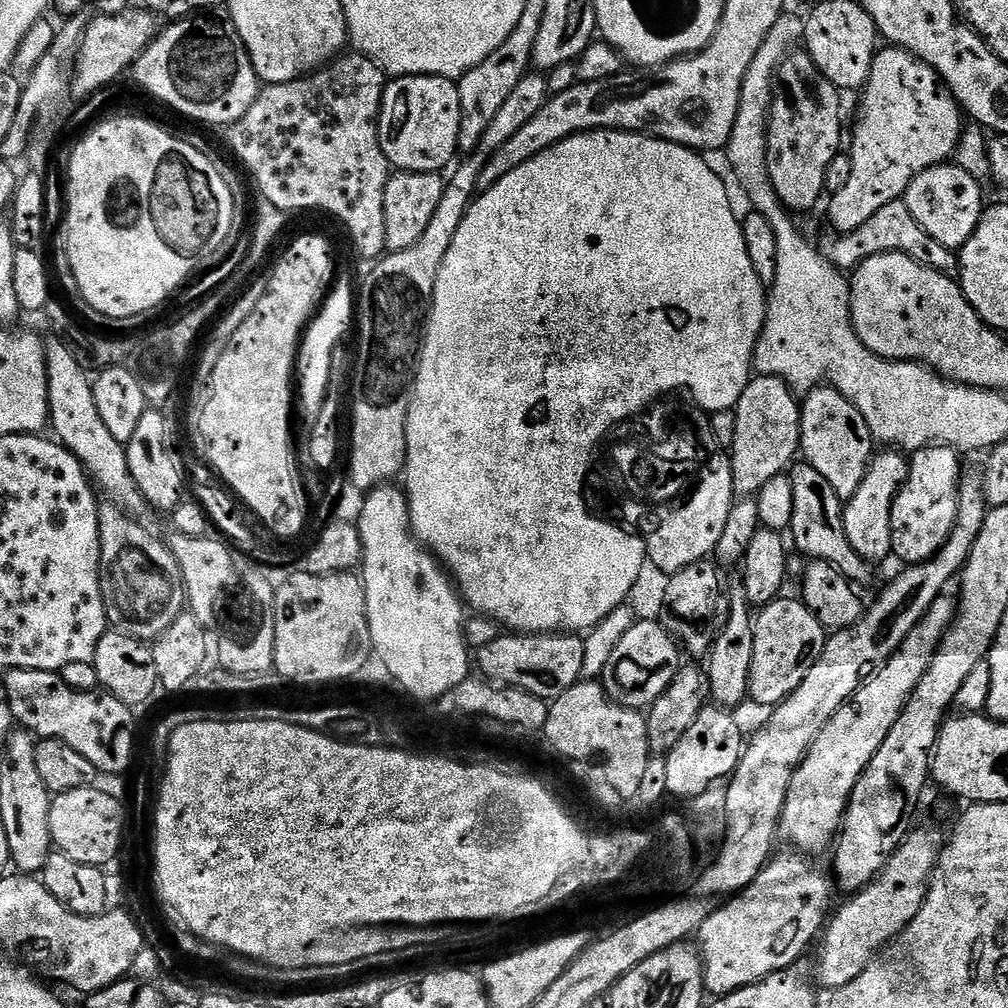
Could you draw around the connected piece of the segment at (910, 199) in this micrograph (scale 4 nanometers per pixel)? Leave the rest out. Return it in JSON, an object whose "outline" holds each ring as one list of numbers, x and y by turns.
{"outline":[[954,162,935,164,933,168,927,168,922,174,910,182,910,186,904,191,903,201,914,214,918,226,934,238,934,242,942,242,942,246,953,250,959,250,974,234,974,230,980,221,980,215,984,213,986,201,981,181,974,179,966,170,962,170]]}

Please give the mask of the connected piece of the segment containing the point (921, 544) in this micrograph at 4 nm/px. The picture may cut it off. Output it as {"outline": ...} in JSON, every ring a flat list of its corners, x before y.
{"outline":[[934,444,931,448,920,448,911,453,908,462,908,477,894,498,894,506,890,510,890,542,892,556,901,560,901,565,925,564,931,556,937,556,956,525,960,509,960,469,961,453,946,444]]}

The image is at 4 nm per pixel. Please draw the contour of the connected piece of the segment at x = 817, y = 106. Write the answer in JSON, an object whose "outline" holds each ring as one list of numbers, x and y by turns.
{"outline":[[793,50,785,56,776,69,774,81,774,99,768,111,768,173,770,182,778,194,781,204,789,213,808,212,820,196,825,195,826,170,836,156,841,155,840,148,840,96,841,89,835,88,828,79,816,69,816,63,809,58,807,51]]}

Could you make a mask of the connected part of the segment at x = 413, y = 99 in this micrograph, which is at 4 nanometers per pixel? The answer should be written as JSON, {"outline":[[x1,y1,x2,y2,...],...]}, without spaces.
{"outline":[[398,76,387,81,384,103,380,106,380,145,393,169,402,172,443,173,444,167,457,159,460,99,456,86,457,81,441,76]]}

